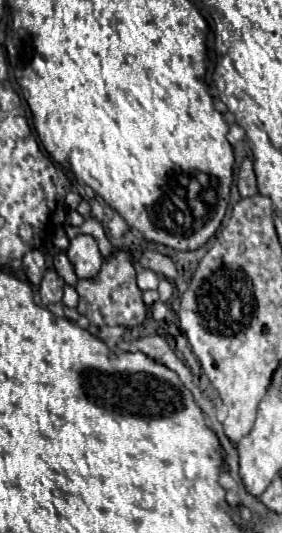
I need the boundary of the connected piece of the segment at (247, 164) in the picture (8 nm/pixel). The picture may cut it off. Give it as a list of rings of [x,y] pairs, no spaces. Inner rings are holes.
[[[250,156],[244,158],[244,162],[242,162],[240,174],[238,174],[238,190],[240,190],[242,198],[258,194],[258,188],[256,188],[256,176],[254,176],[254,168],[252,168],[252,158],[250,158]]]

